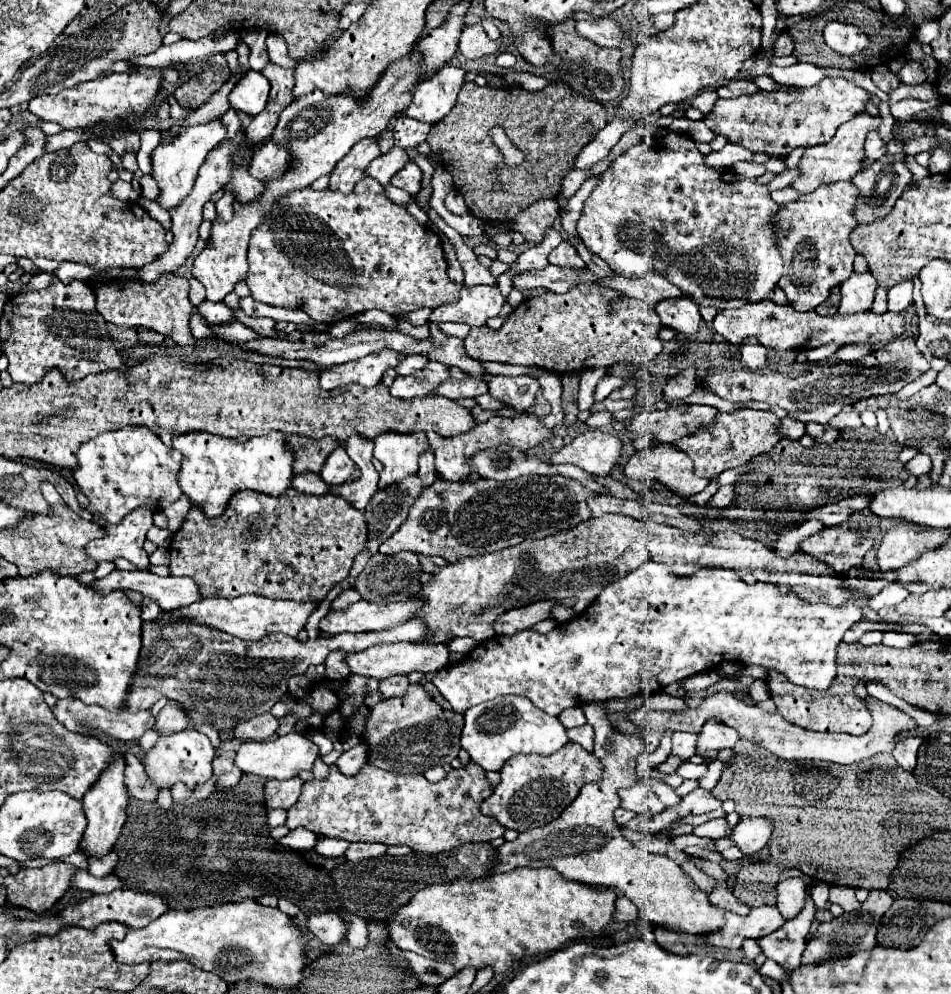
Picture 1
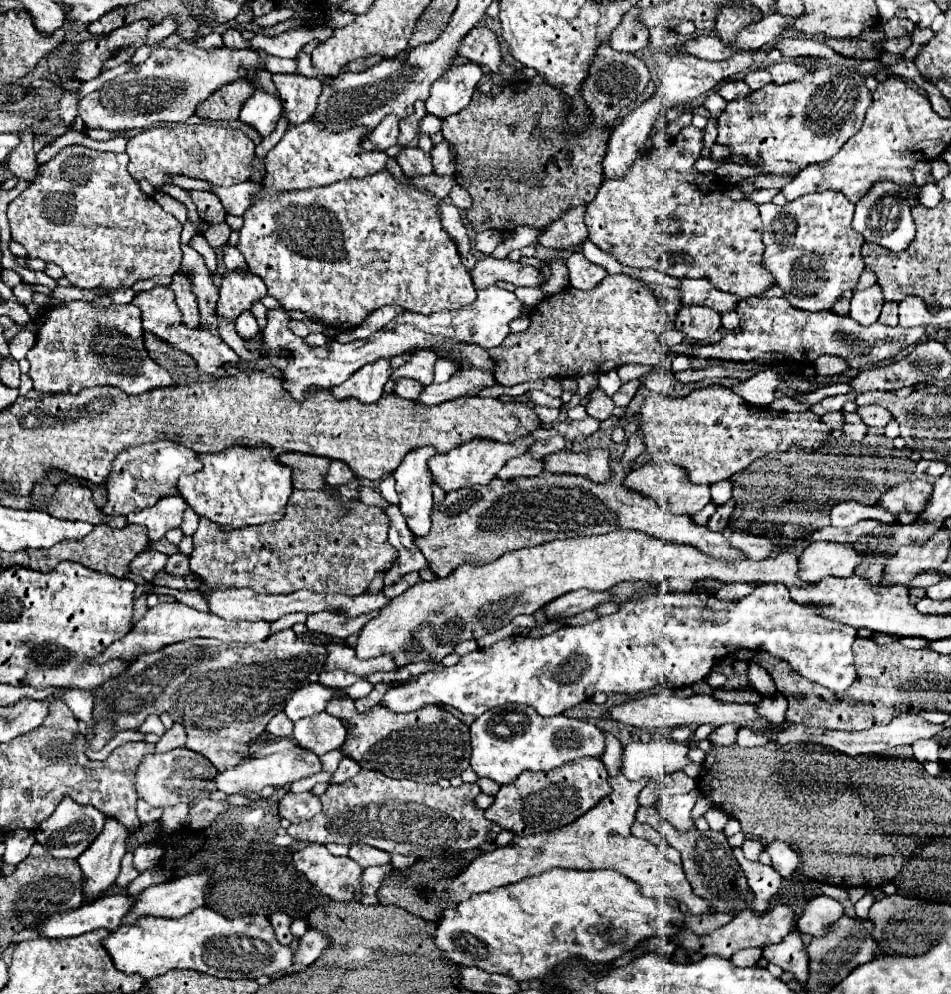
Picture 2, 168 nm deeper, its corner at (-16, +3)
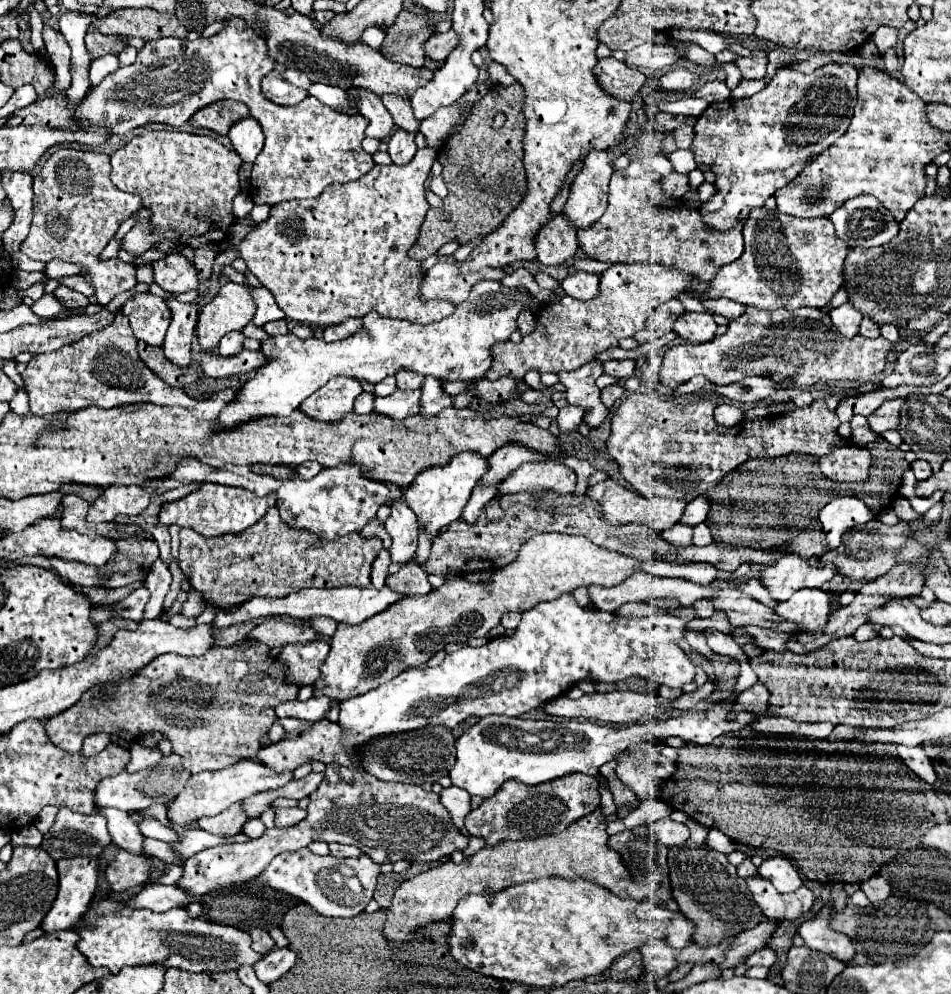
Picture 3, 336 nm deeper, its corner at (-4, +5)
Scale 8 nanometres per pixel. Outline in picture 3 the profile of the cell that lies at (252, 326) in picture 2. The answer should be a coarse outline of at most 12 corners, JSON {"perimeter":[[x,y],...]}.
{"perimeter":[[242,332],[226,334],[218,344],[220,356],[236,356],[242,350]]}

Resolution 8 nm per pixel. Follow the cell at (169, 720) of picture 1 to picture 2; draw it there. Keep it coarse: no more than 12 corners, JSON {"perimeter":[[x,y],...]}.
{"perimeter":[[184,724],[162,734],[156,750],[166,752],[186,744]]}

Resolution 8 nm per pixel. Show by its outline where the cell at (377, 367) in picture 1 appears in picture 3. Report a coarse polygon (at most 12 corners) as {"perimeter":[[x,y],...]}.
{"perimeter":[[332,378],[302,402],[314,420],[336,424],[352,412],[362,386]]}

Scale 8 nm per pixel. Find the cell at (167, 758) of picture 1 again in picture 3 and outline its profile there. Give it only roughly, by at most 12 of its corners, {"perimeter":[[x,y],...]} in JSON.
{"perimeter":[[176,754],[136,774],[104,778],[96,808],[168,804],[190,774]]}

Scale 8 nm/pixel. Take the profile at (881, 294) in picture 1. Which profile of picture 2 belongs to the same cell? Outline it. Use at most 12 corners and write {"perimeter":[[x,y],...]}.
{"perimeter":[[886,302],[878,322],[898,326],[898,304]]}

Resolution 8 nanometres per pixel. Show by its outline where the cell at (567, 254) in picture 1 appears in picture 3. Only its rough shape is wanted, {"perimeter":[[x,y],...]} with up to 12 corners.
{"perimeter":[[576,272],[562,280],[564,292],[584,302],[598,296],[600,278]]}

